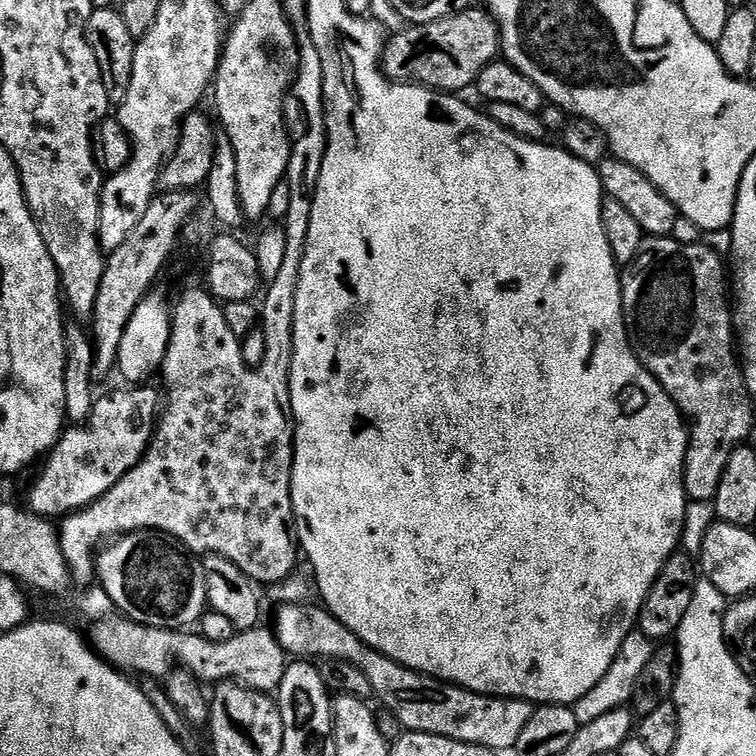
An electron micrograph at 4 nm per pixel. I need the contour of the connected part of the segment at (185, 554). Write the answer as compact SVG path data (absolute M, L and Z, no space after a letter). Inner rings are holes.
M129 532L126 536L121 536L109 543L97 555L96 558L96 574L98 577L99 587L106 590L106 594L110 594L112 603L117 613L123 614L127 619L132 620L135 624L144 624L147 628L167 628L169 630L184 630L189 626L195 625L200 617L204 615L208 608L208 599L206 598L206 574L204 573L204 565L193 553L189 552L180 541L172 536L167 536L164 532Z

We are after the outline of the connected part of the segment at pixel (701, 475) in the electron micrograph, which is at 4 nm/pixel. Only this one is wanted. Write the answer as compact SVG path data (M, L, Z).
M648 236L642 242L642 250L623 269L620 277L620 289L622 290L622 306L624 307L624 325L628 328L628 338L632 347L636 350L636 356L642 362L642 366L662 386L662 390L678 406L680 415L688 430L688 449L684 459L684 493L689 501L700 504L715 501L718 494L718 482L722 482L722 470L726 470L726 462L730 462L730 454L734 454L737 446L743 445L744 440L752 432L752 404L753 397L748 394L748 387L744 385L744 374L741 361L738 359L738 348L734 343L734 325L732 322L733 309L730 307L730 284L724 281L724 264L716 252L711 252L704 242L691 244L679 244L677 240L667 236Z

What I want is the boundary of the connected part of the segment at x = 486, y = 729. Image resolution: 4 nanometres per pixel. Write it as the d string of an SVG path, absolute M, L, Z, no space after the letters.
M305 602L302 604L280 604L277 607L276 612L276 625L274 625L274 631L276 633L276 640L284 648L285 653L292 658L319 658L320 660L345 660L350 662L354 666L358 666L358 670L362 670L362 674L366 674L366 678L370 678L370 686L372 687L373 697L378 701L381 700L398 719L401 720L405 725L403 726L409 732L425 732L426 734L434 734L435 736L441 736L442 738L450 738L451 740L457 740L458 742L466 742L467 744L477 744L478 746L486 746L487 748L495 748L497 750L508 750L515 749L518 738L522 734L522 729L526 727L526 722L530 722L534 708L533 705L529 704L526 700L509 700L507 698L501 698L498 696L484 696L481 692L469 692L467 687L460 686L455 688L455 683L445 682L443 679L431 680L428 676L423 676L420 672L415 672L412 668L403 668L405 665L399 660L391 660L385 653L374 650L366 642L362 642L362 638L358 638L358 634L354 634L347 626L338 619L333 612L328 611L327 608L321 606L319 603L312 604L313 602Z

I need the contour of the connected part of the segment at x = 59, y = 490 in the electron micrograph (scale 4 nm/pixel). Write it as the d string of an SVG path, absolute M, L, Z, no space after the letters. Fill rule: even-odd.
M124 386L121 392L97 395L87 423L69 427L47 453L44 469L28 488L27 511L56 522L71 512L81 512L118 486L124 475L138 466L156 433L162 392L159 387L152 387Z

